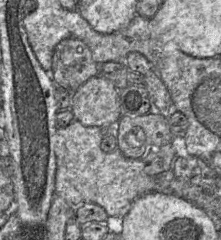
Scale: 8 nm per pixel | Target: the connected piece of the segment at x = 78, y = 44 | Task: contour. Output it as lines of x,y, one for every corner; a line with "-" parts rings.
66,38
54,48
50,76
56,85
74,92
98,74
97,66
90,48
82,40

